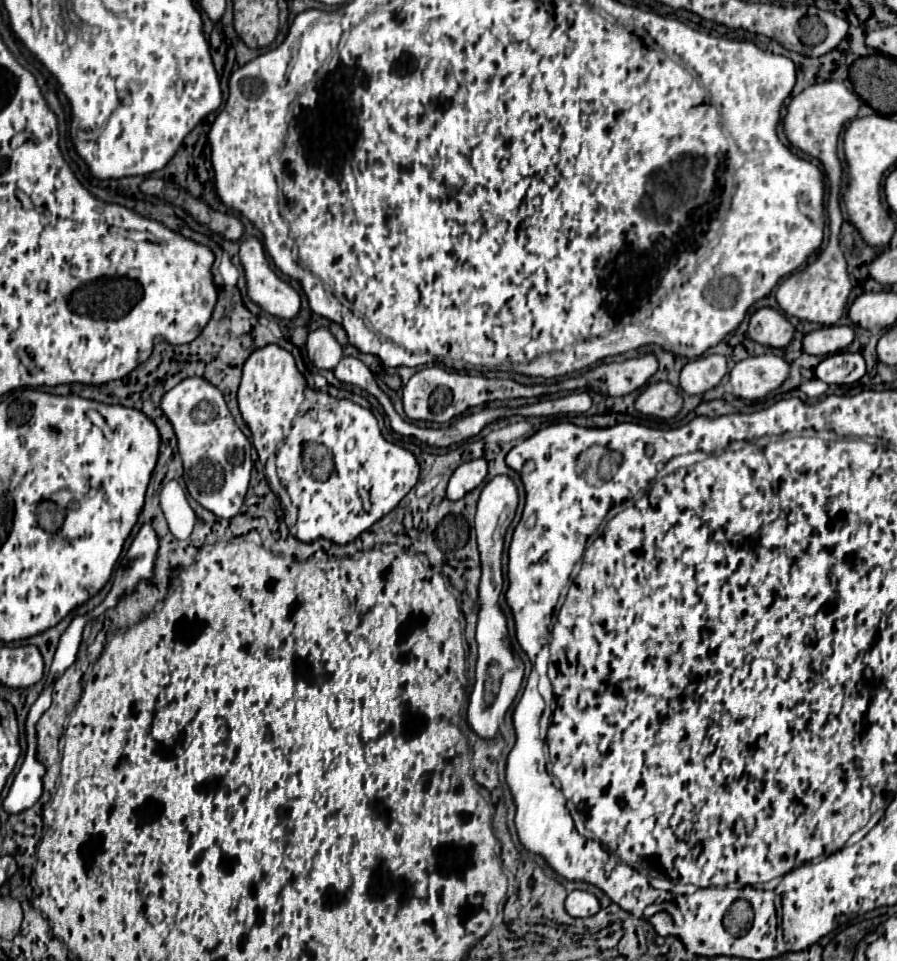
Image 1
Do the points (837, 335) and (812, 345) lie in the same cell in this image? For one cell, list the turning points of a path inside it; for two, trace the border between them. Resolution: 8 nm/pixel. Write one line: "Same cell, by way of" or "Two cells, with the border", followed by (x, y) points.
Same cell, by way of (826, 346)

